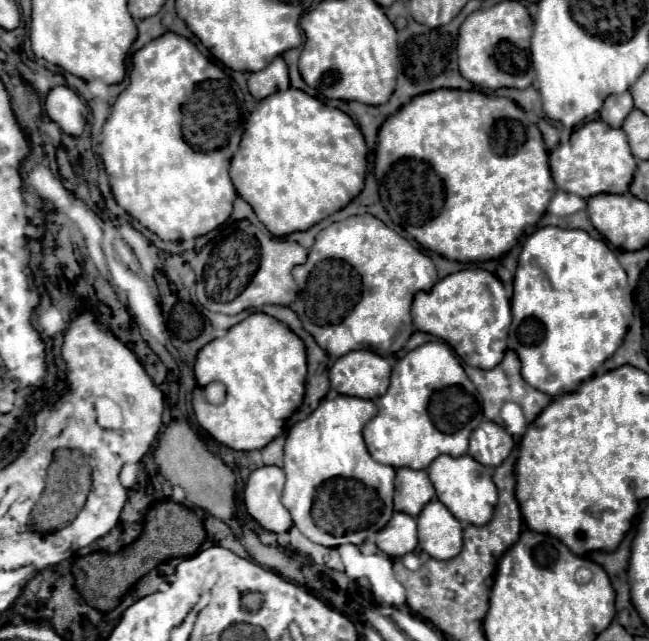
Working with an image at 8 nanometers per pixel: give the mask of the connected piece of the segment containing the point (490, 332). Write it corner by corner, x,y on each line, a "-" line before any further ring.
465,269
447,275
431,291
419,291
413,299
413,325
447,341
471,367
493,369
505,355
511,325
511,302
504,284
485,269

